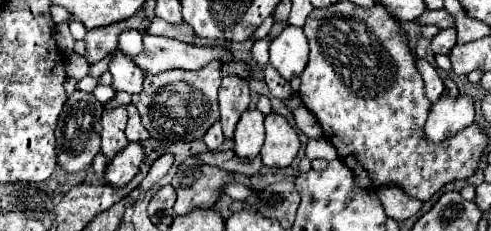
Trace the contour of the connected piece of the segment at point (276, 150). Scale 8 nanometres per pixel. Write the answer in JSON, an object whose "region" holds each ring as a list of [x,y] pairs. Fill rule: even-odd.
{"region":[[[266,116],[266,142],[262,146],[262,162],[272,168],[286,168],[292,164],[300,148],[300,138],[296,130],[284,116]]]}

